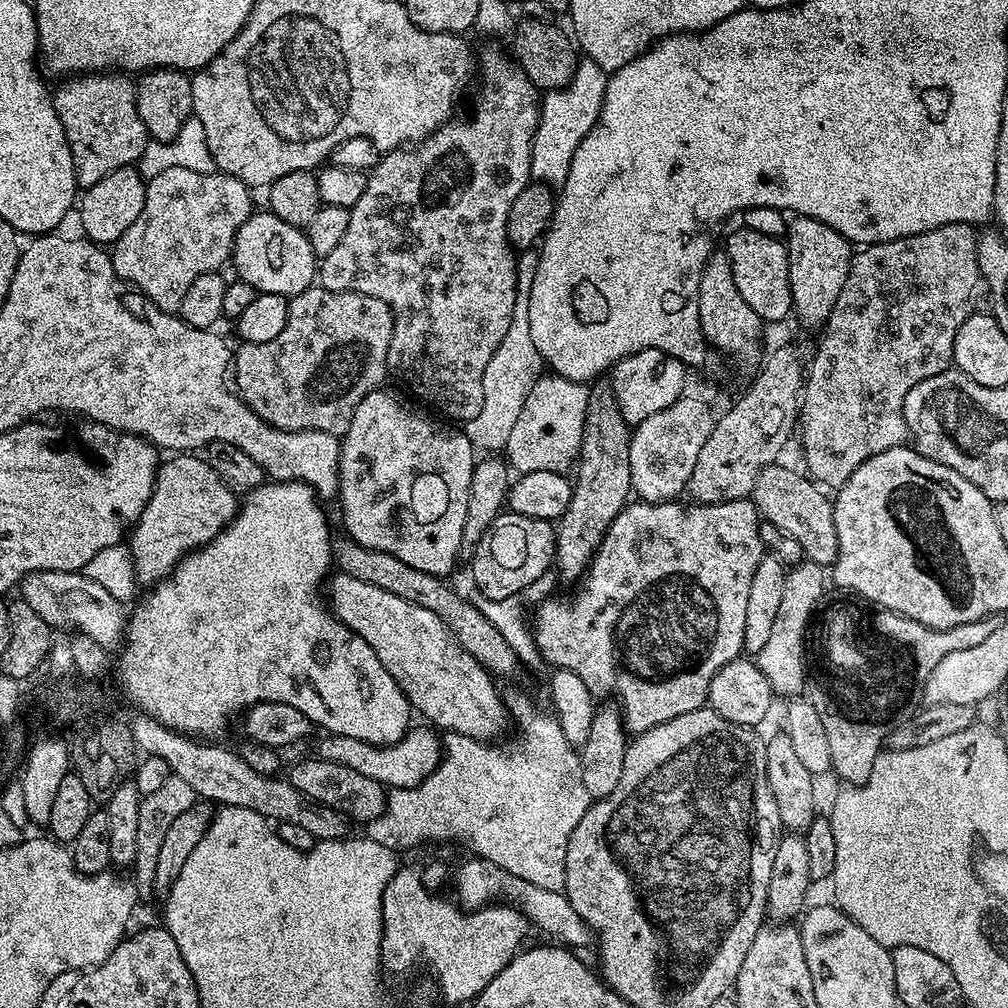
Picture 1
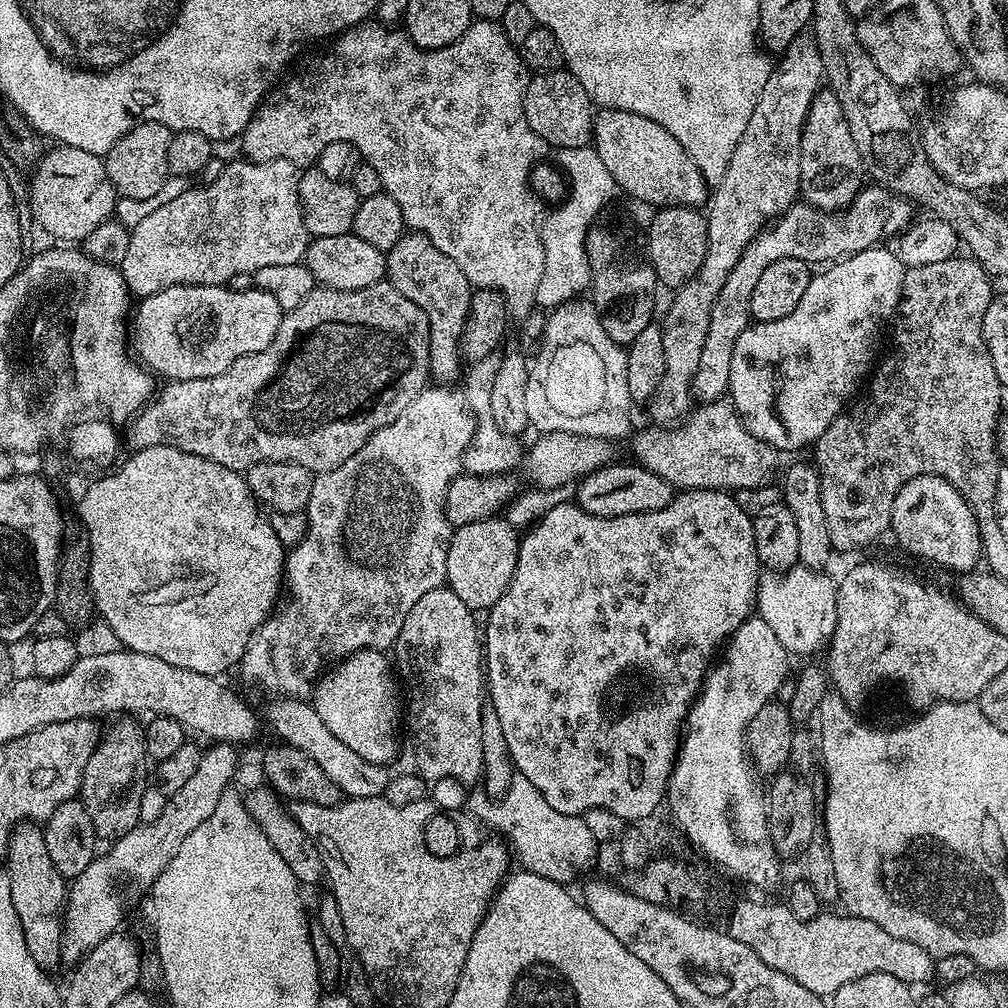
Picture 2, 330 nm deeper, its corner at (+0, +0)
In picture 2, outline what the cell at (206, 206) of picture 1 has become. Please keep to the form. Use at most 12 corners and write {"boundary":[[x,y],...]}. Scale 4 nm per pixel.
{"boundary":[[239,159],[157,203],[133,297],[299,264],[297,165]]}

